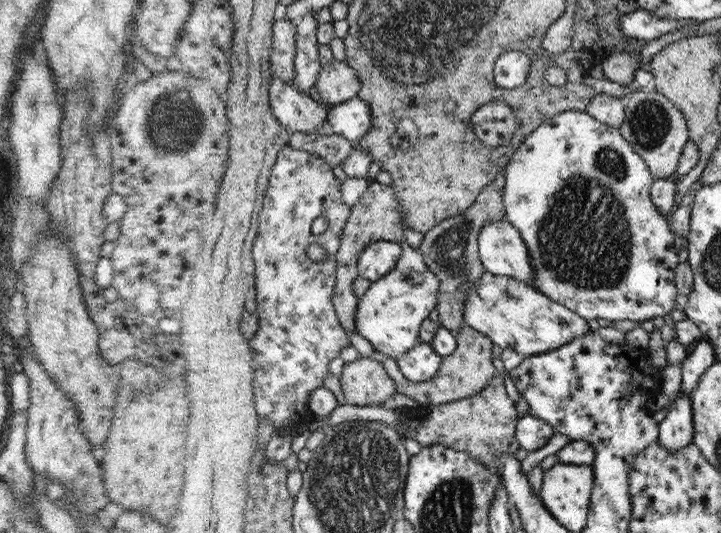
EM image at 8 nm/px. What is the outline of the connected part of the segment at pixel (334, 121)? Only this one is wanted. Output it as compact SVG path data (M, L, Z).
M360 96L346 103L334 105L329 114L329 124L338 135L359 143L371 131L373 110L368 101Z

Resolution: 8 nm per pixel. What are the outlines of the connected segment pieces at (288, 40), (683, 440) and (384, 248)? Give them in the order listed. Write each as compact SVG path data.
M278 20L275 24L275 51L271 64L274 74L289 83L298 78L299 28L292 20Z
M676 390L666 417L660 422L660 445L672 453L694 443L695 423L690 394Z
M388 240L374 241L361 254L360 276L378 282L388 276L404 256L404 247Z

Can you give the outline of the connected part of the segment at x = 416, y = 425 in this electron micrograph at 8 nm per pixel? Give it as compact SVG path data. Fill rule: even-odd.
M495 377L490 380L486 387L478 394L455 400L451 403L440 405L425 405L414 408L400 408L403 415L403 422L409 426L408 431L400 431L404 436L409 436L418 441L424 448L431 445L446 445L454 450L468 453L468 456L474 456L476 461L482 465L491 466L492 470L501 473L503 462L499 459L500 453L516 454L520 448L518 438L515 436L518 426L518 416L516 415L516 403L508 397L506 393L504 378Z

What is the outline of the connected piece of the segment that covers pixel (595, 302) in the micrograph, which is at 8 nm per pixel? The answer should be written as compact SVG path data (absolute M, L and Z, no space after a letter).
M566 111L560 114L550 117L544 121L538 128L535 128L530 135L527 135L523 140L523 144L520 145L516 152L511 156L508 161L507 167L505 168L505 182L503 185L503 205L505 208L505 219L511 222L522 234L523 240L527 243L527 248L529 249L531 264L535 267L535 283L533 287L538 289L543 293L544 296L551 297L552 300L558 301L560 304L566 305L572 312L579 313L580 316L584 317L584 320L594 320L598 318L604 318L604 320L618 321L618 320L633 320L633 321L650 321L650 319L656 316L670 316L671 310L676 308L675 301L680 301L678 297L678 291L674 282L675 272L674 269L678 266L678 254L674 252L674 234L668 226L668 220L664 216L658 214L658 207L653 200L650 200L650 195L648 190L651 190L652 186L652 176L650 176L649 168L646 166L642 157L628 144L628 141L620 134L618 128L613 127L612 125L604 124L603 121L596 120L596 117L593 117L590 113L586 111Z

